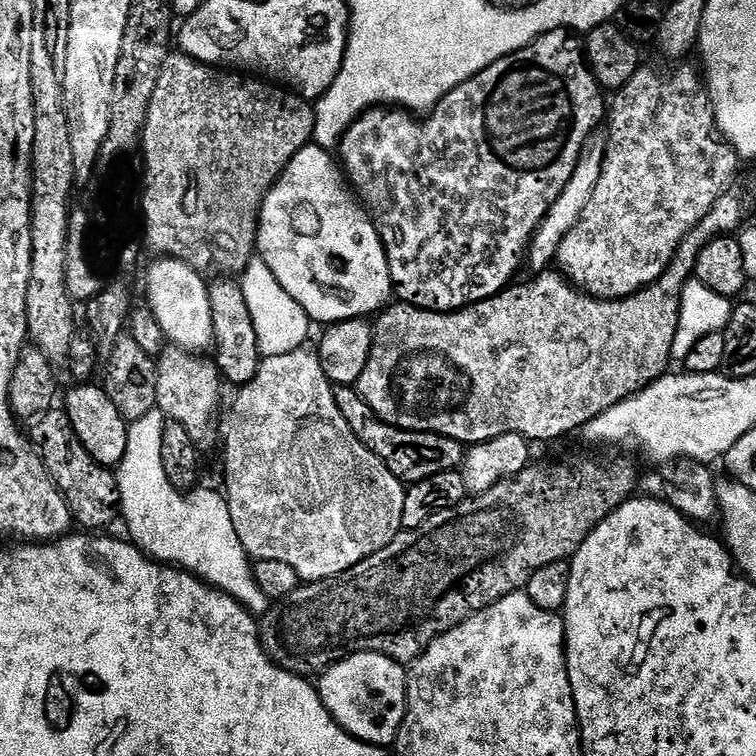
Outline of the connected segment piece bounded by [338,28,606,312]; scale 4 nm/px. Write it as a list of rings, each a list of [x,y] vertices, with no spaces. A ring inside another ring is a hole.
[[[555,28],[540,36],[534,43],[520,49],[513,56],[504,56],[498,62],[481,72],[479,76],[471,76],[457,87],[449,96],[444,97],[430,115],[419,124],[417,117],[407,110],[393,110],[388,106],[377,106],[348,127],[338,145],[338,154],[342,159],[342,167],[361,201],[366,202],[369,216],[378,230],[380,240],[384,243],[386,258],[390,266],[390,274],[394,285],[394,296],[397,301],[412,304],[425,312],[458,312],[470,304],[477,304],[498,296],[509,287],[508,284],[516,276],[520,267],[525,267],[526,253],[532,238],[540,228],[541,222],[548,216],[548,211],[558,202],[562,190],[566,190],[566,182],[574,174],[574,166],[578,166],[580,151],[597,131],[600,119],[606,116],[606,96],[599,82],[594,78],[588,66],[588,57],[584,51],[584,40],[575,31]]]

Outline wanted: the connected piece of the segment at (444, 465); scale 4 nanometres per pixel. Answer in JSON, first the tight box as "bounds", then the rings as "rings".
{"bounds":[335,387,466,486],"rings":[[[337,387],[335,394],[338,410],[342,410],[342,418],[346,418],[350,430],[354,430],[357,438],[398,477],[401,484],[405,486],[421,484],[438,474],[455,472],[463,465],[466,448],[457,440],[429,432],[404,432],[400,428],[390,426],[386,421],[377,418],[374,410],[362,399],[355,387]]]}

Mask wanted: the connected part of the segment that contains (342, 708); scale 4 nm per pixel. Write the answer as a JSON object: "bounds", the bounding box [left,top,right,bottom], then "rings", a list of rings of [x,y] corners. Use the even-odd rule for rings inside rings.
{"bounds":[318,652,408,746],"rings":[[[359,652],[347,656],[323,673],[318,680],[318,691],[333,720],[337,720],[351,736],[377,746],[389,746],[395,740],[397,743],[408,718],[408,673],[405,665],[377,652]]]}

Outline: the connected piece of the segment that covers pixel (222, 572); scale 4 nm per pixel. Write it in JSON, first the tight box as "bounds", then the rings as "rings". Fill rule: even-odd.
{"bounds":[115,410,270,617],"rings":[[[157,410],[148,414],[146,418],[131,421],[128,429],[128,450],[124,455],[123,463],[118,466],[115,478],[120,489],[122,524],[128,527],[129,534],[127,535],[131,543],[151,559],[161,564],[170,564],[173,568],[185,572],[191,572],[205,584],[210,584],[220,592],[234,597],[253,616],[263,617],[269,611],[270,601],[256,581],[253,561],[238,538],[238,530],[234,530],[234,518],[230,518],[227,499],[221,493],[219,496],[216,492],[200,492],[201,490],[193,490],[185,494],[172,485],[170,478],[166,478],[166,466],[164,465],[162,433],[165,428],[166,417],[163,412]]]}

